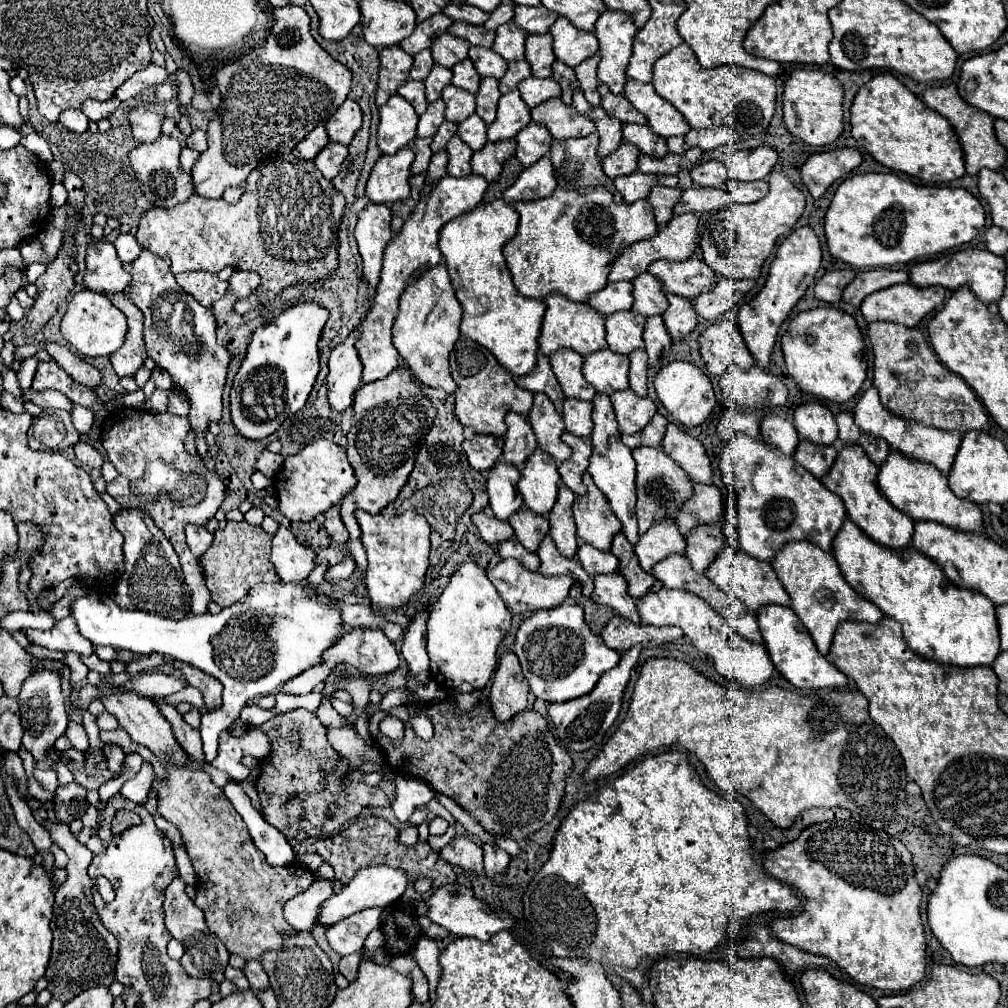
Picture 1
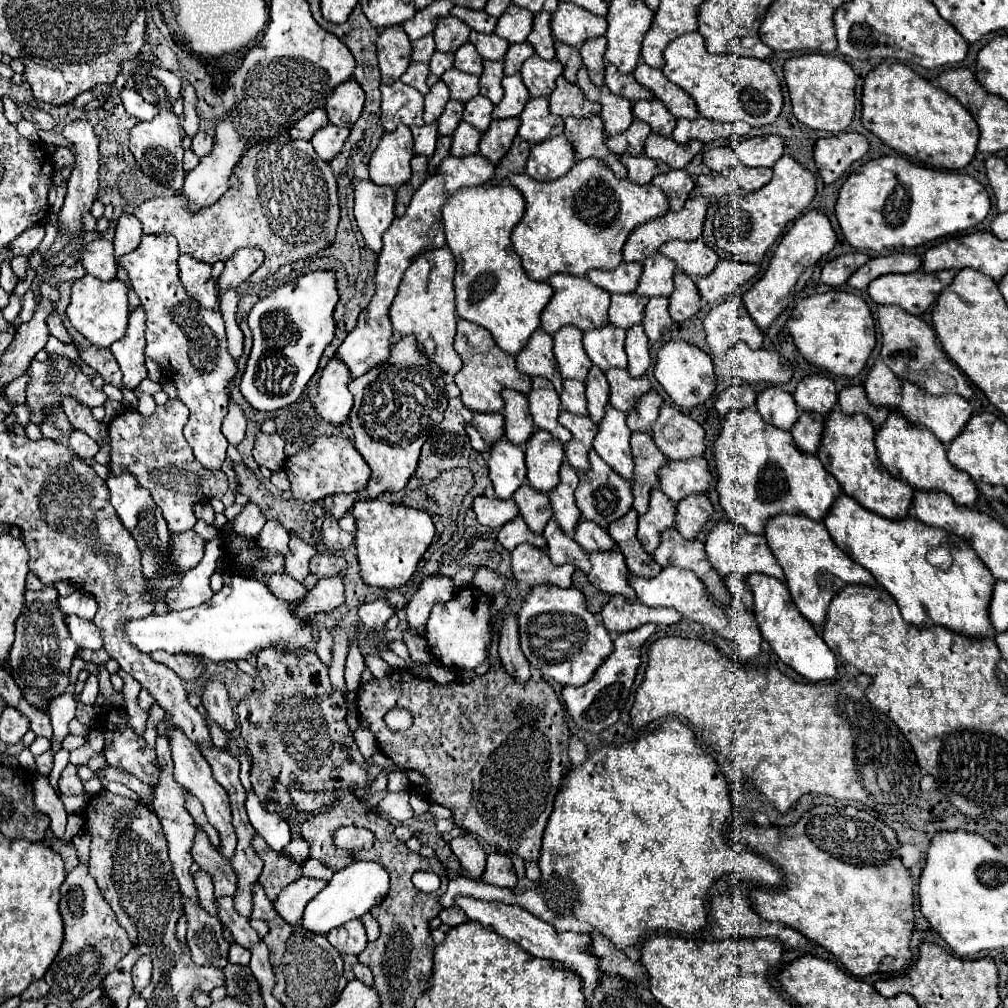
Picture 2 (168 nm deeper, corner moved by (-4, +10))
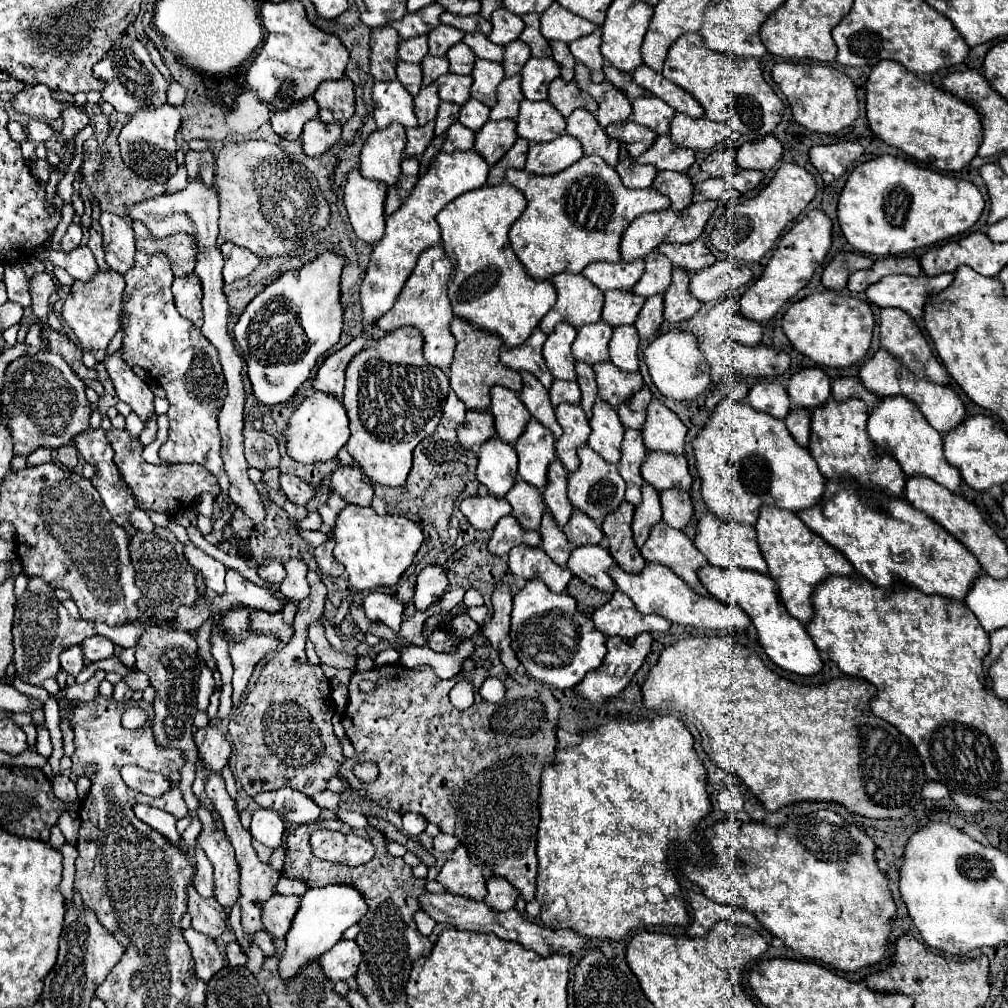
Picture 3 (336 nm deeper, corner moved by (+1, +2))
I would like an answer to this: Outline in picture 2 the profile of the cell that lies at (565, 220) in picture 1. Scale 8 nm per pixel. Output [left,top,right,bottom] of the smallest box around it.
[509,159,669,281]

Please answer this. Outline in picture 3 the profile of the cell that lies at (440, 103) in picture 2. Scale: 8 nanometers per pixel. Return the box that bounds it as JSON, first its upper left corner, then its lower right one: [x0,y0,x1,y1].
[414,83,440,125]

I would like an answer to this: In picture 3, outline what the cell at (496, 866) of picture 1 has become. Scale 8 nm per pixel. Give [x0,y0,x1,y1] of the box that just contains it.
[484,877,518,911]

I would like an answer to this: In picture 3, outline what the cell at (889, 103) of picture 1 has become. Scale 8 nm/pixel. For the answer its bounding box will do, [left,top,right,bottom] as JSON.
[866,61,982,173]

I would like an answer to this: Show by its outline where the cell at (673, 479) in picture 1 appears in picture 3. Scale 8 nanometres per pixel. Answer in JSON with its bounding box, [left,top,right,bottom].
[620,429,646,505]

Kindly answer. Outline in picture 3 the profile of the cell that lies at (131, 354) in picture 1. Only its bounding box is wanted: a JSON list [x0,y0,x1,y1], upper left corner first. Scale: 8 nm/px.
[104,351,154,425]

